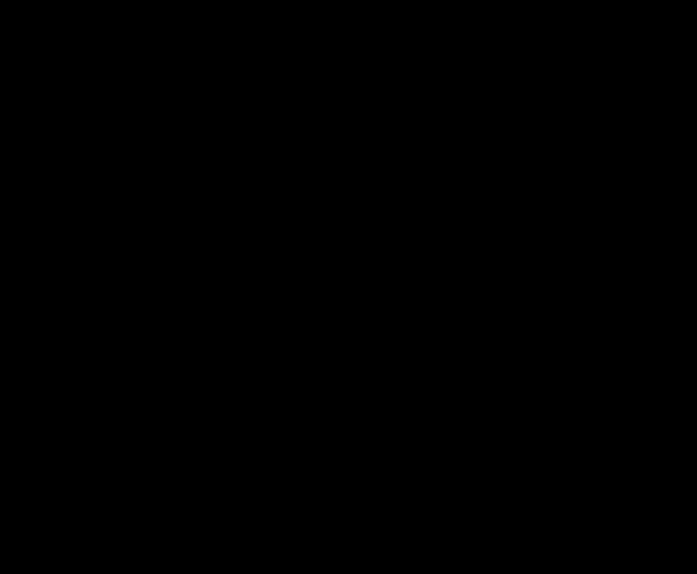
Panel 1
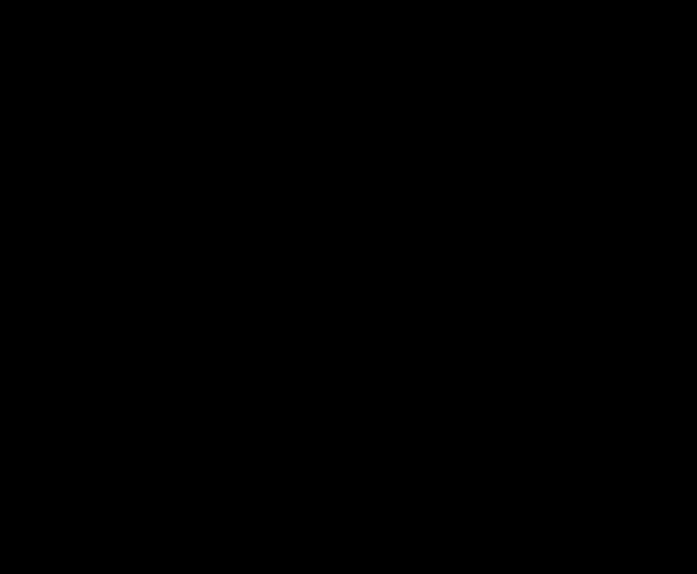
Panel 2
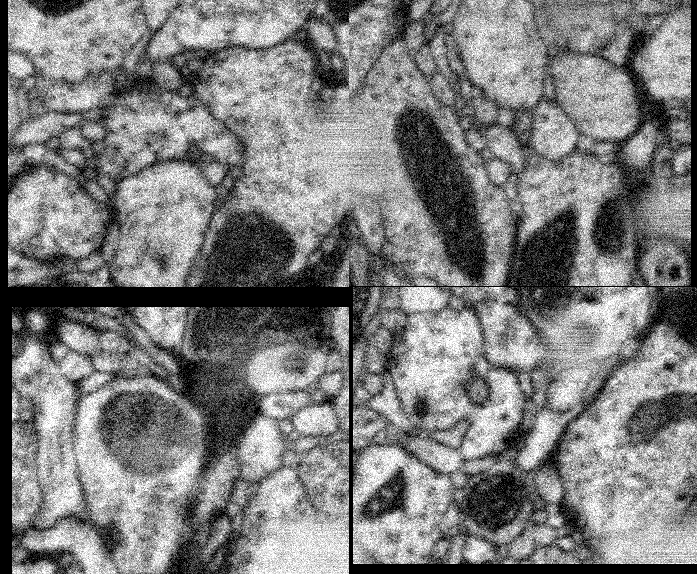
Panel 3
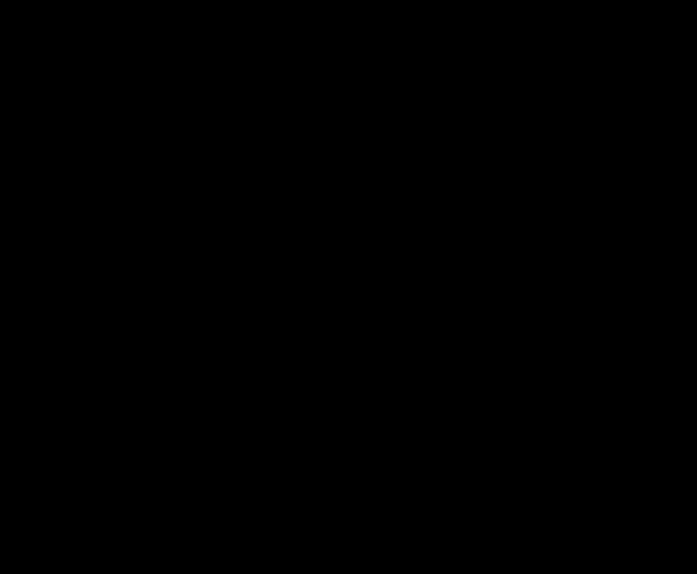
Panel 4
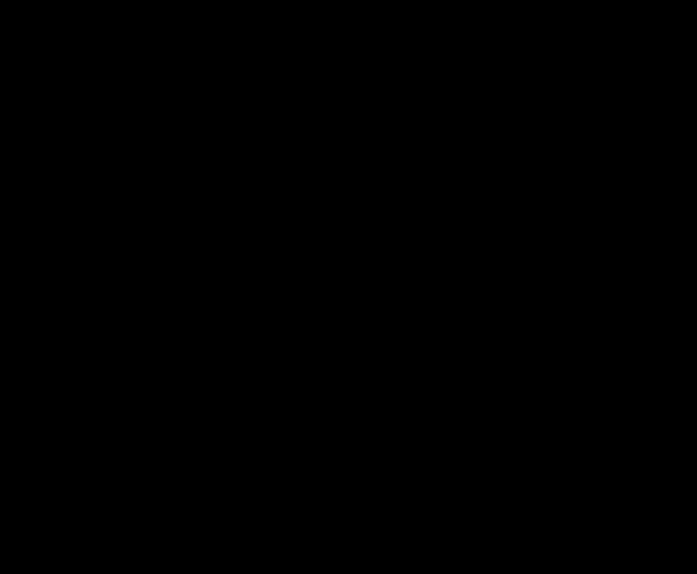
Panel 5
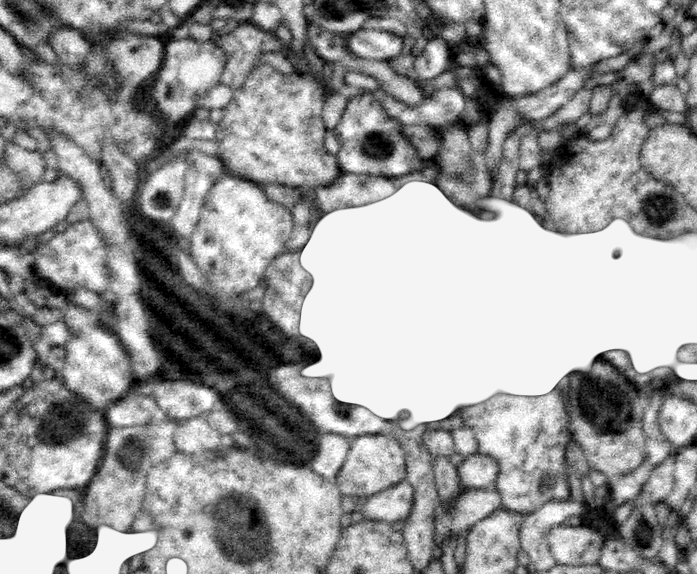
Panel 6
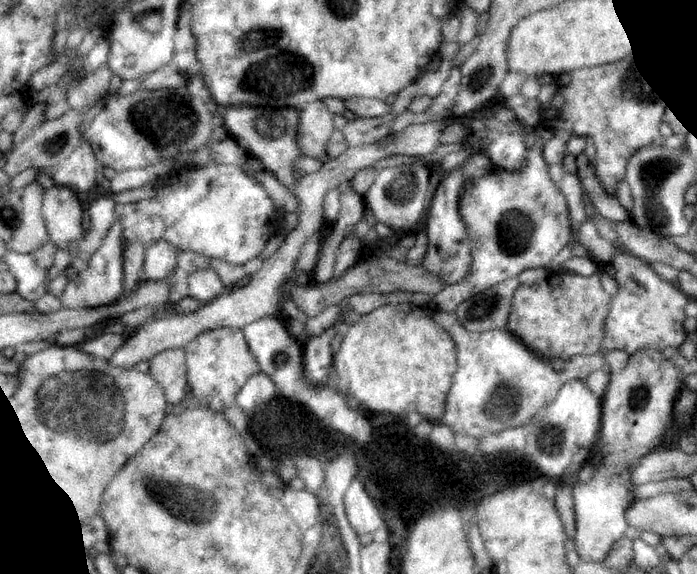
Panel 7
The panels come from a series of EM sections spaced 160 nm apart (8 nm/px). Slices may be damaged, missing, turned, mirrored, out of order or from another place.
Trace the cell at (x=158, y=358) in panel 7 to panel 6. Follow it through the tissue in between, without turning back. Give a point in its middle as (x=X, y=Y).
(x=393, y=505)

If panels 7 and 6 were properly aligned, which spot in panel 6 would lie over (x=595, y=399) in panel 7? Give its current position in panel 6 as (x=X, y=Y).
(x=186, y=138)

